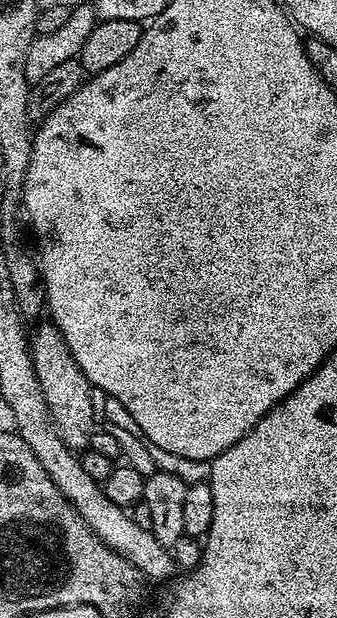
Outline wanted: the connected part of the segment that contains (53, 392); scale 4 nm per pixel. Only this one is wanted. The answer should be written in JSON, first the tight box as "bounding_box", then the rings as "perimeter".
{"bounding_box":[29,322,97,450],"perimeter":[[[39,322],[34,328],[30,333],[29,343],[35,377],[37,382],[41,382],[41,394],[45,394],[45,406],[49,406],[49,414],[53,418],[57,434],[61,442],[65,442],[65,446],[72,450],[86,449],[91,443],[92,432],[97,428],[95,400],[91,397],[93,385],[87,380],[81,366],[77,366],[77,358],[73,358],[58,326],[50,322]]]}

